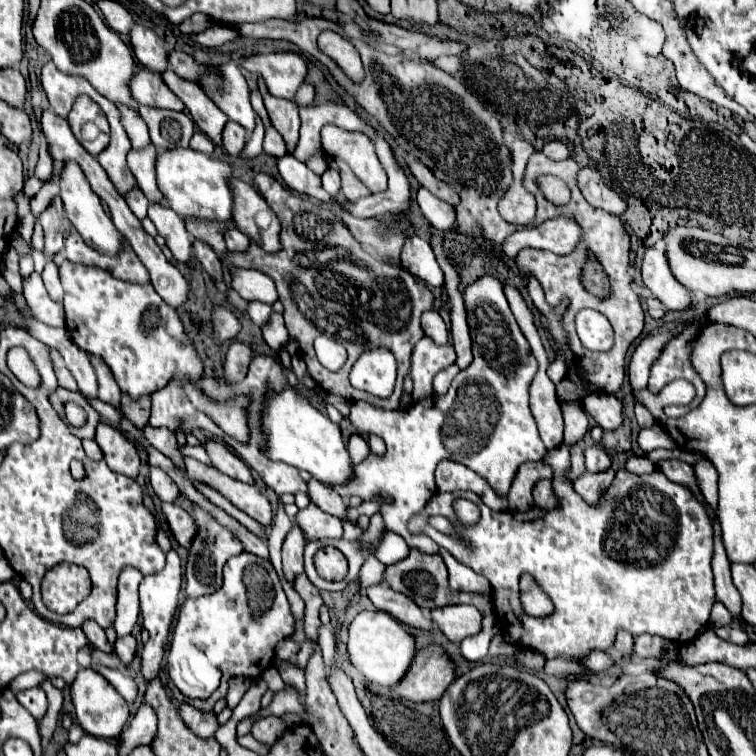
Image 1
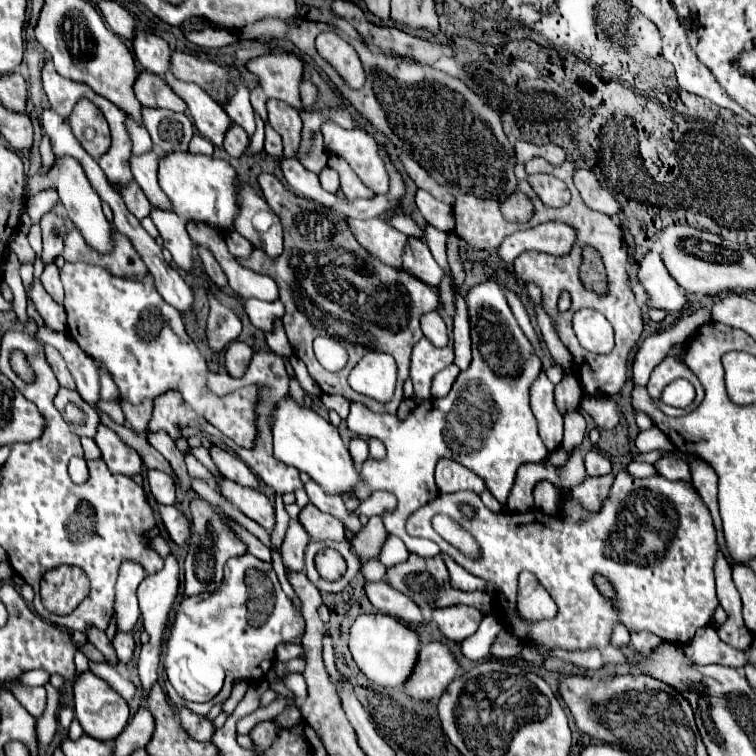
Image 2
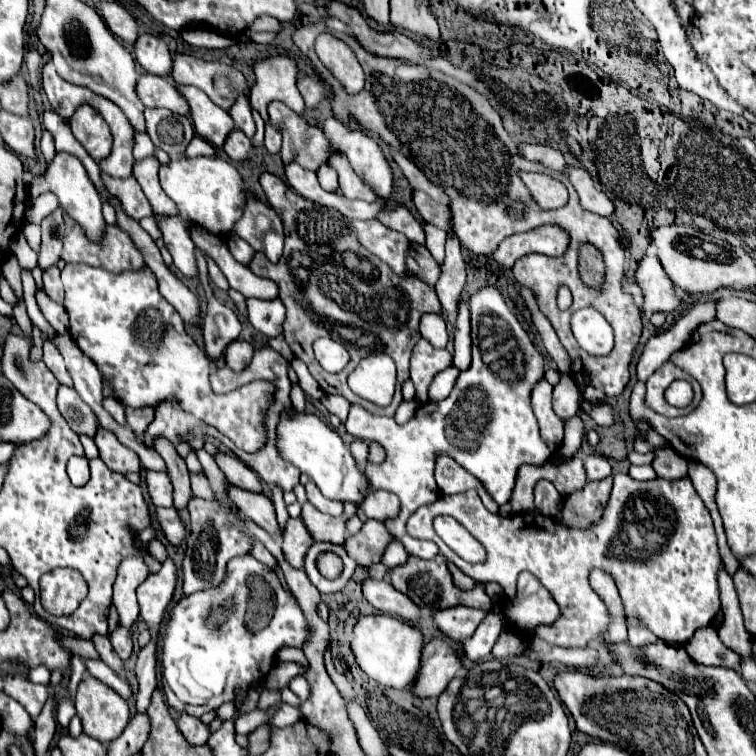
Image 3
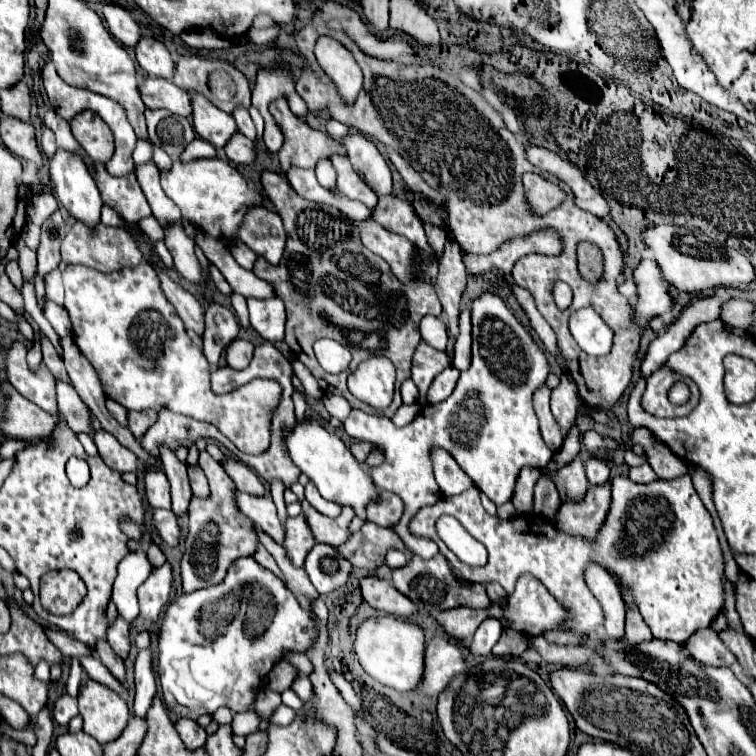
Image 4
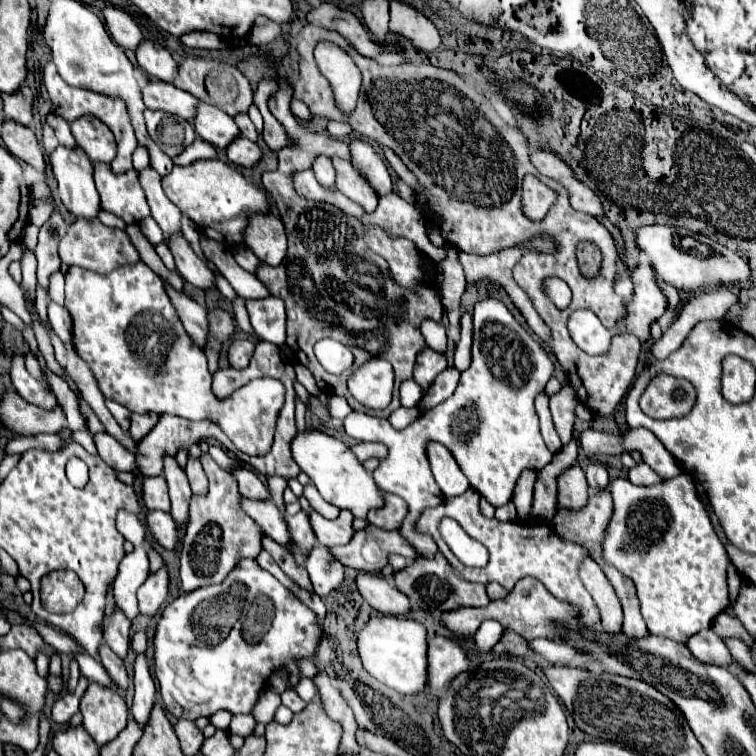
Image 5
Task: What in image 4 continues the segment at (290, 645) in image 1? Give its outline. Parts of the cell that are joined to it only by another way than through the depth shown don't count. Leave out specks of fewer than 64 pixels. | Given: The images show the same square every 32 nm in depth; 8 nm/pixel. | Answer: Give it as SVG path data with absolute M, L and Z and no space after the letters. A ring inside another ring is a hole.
M296 652L288 654L288 662L292 662L300 674L304 674L304 676L312 674L312 662L304 654L296 654Z

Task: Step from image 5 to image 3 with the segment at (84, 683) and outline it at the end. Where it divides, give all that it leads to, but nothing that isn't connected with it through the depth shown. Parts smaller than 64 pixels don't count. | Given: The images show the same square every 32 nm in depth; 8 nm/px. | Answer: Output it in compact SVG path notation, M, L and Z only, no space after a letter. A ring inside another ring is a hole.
M62 698L58 700L56 704L56 722L64 728L68 728L68 722L76 716L76 706L74 706L74 700L70 698Z

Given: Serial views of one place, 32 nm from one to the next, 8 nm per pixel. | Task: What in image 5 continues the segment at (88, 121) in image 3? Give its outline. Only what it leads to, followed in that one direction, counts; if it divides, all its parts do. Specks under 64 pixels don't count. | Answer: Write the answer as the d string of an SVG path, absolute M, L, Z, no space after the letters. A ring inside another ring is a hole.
M84 116L72 122L72 136L92 162L112 162L116 156L114 136L98 118Z

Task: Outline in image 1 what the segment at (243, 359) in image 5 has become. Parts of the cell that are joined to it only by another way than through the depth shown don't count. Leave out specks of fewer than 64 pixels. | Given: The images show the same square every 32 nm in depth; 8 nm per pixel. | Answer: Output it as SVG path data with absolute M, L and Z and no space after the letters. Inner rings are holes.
M232 342L224 360L224 376L230 382L242 380L244 372L248 370L248 364L252 360L252 350L250 346L242 344L242 342Z

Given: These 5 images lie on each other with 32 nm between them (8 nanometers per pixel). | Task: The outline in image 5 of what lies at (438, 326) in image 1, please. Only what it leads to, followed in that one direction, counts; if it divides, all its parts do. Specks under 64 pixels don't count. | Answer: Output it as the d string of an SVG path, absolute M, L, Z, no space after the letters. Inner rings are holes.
M426 320L422 324L422 334L426 338L426 344L438 352L438 354L444 354L446 352L446 330L440 322L432 322L432 320Z

